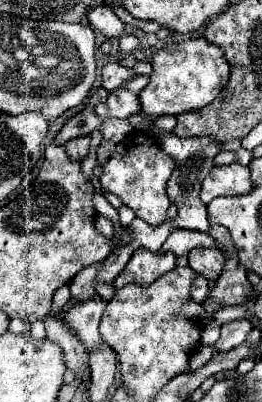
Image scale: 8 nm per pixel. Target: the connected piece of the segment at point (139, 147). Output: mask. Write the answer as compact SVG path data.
M135 134L134 141L127 146L117 145L111 158L103 164L99 182L105 192L119 196L123 204L135 212L137 218L143 218L151 226L159 226L167 220L167 208L171 202L167 198L165 186L175 164L173 164L173 158L165 154L149 134Z

